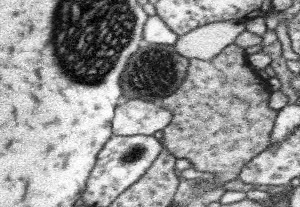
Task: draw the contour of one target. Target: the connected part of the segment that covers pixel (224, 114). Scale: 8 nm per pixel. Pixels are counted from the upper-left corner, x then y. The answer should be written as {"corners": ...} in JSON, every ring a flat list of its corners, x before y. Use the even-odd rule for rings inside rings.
{"corners":[[234,44,227,47,209,60,188,60,185,77,179,87,171,95,157,101,159,107,167,109,172,114,171,121,162,129,160,140,163,148,171,153,171,157,185,159,191,165,191,169,212,174,213,179,208,179,211,189,237,179,241,168,255,157,255,154,261,153,267,147,276,117,276,112,268,107,268,96,274,88,274,83,262,80,255,74,252,67,247,64,243,48]]}

